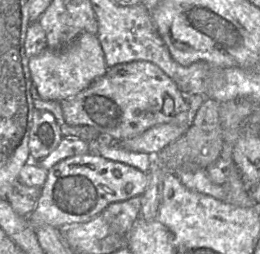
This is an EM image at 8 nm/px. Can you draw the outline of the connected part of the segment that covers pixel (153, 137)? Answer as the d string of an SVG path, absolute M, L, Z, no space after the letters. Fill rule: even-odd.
M193 94L187 95L187 99L188 109L179 113L170 122L153 126L137 136L114 143L129 151L156 154L186 132L198 108L210 98L201 94Z

